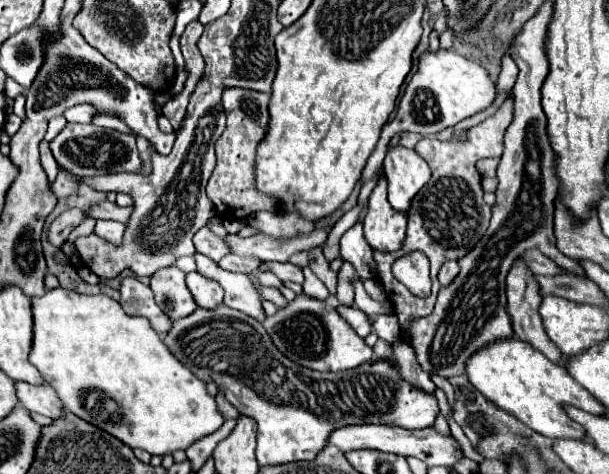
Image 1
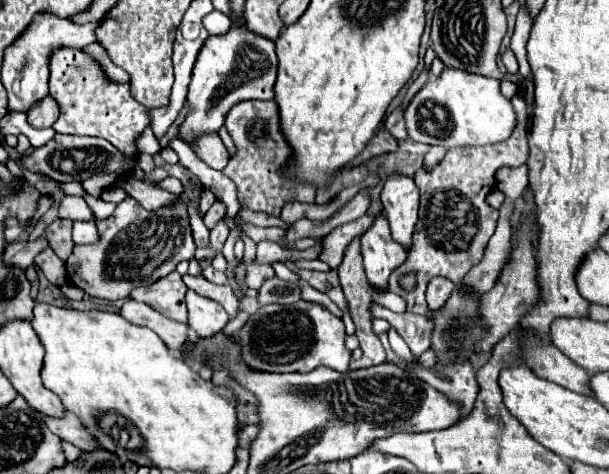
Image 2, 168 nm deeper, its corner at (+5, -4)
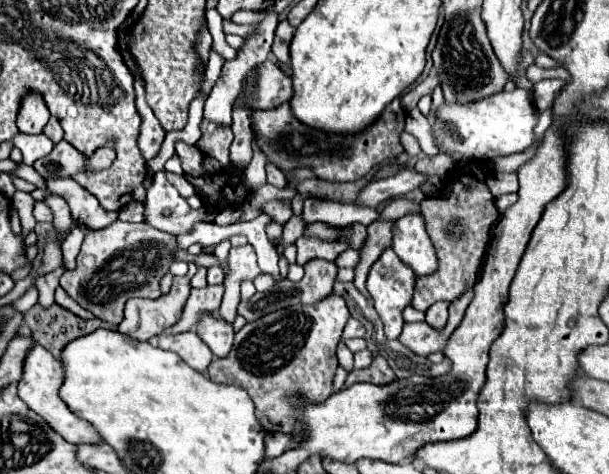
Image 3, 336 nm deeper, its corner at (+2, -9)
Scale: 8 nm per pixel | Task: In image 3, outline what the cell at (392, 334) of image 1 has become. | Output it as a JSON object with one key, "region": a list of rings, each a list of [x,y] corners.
{"region":[[[386,248],[370,268],[368,292],[374,300],[374,308],[380,316],[380,320],[384,324],[386,338],[398,338],[398,334],[402,332],[402,324],[404,324],[402,310],[410,304],[410,298],[412,298],[412,292],[414,292],[414,280],[416,280],[414,270],[410,270],[410,266],[400,262],[400,258],[394,254],[392,248]]]}

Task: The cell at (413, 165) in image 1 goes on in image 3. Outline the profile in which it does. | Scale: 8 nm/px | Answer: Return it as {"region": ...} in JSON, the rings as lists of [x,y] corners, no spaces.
{"region":[[[406,214],[394,222],[392,248],[398,258],[408,264],[416,276],[432,274],[436,270],[434,246],[424,230],[422,214]]]}

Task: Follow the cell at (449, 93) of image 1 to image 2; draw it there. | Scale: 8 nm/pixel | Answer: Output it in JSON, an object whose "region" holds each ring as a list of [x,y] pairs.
{"region":[[[445,69],[441,77],[427,83],[405,109],[405,123],[409,137],[427,145],[479,147],[487,143],[501,143],[509,139],[517,125],[513,105],[499,91],[499,81],[491,77],[477,77],[459,69]]]}

